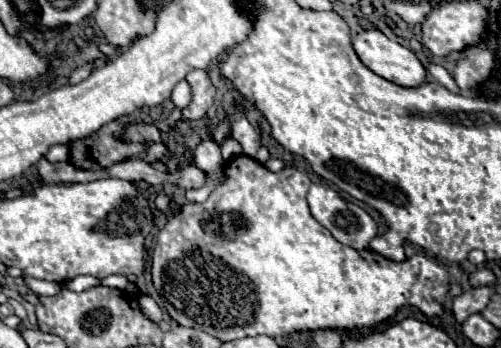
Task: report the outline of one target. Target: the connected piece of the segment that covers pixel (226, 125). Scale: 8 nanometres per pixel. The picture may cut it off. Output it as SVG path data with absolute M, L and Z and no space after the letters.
M226 116L222 122L218 122L218 126L214 130L214 140L218 144L222 144L228 136L230 136L230 116Z

